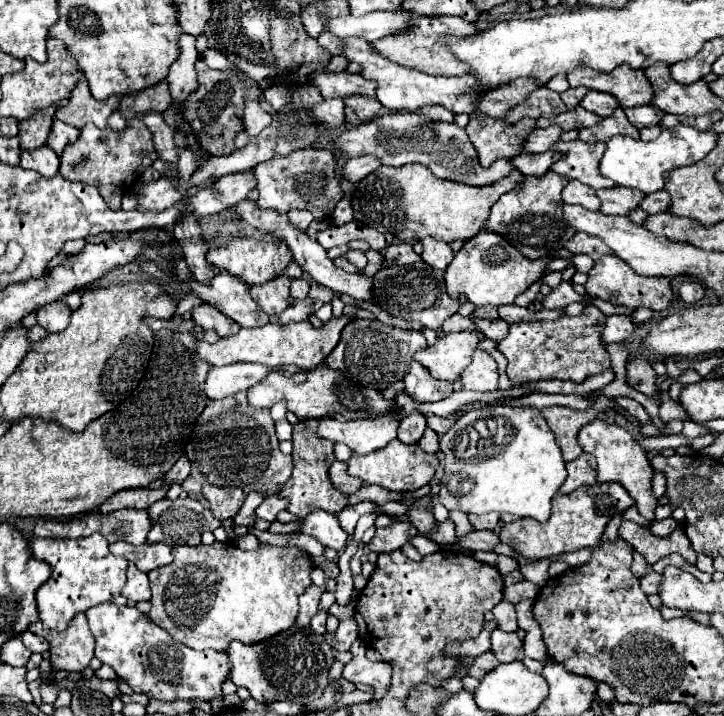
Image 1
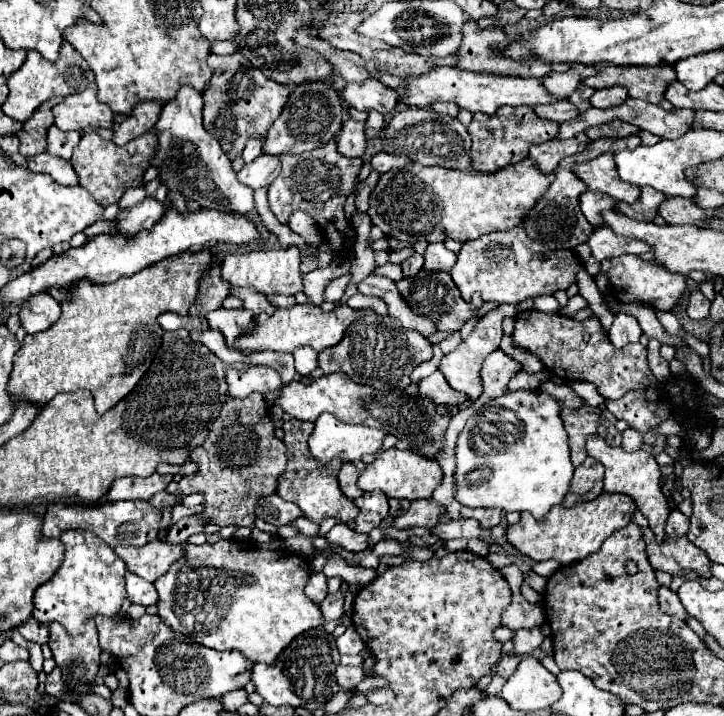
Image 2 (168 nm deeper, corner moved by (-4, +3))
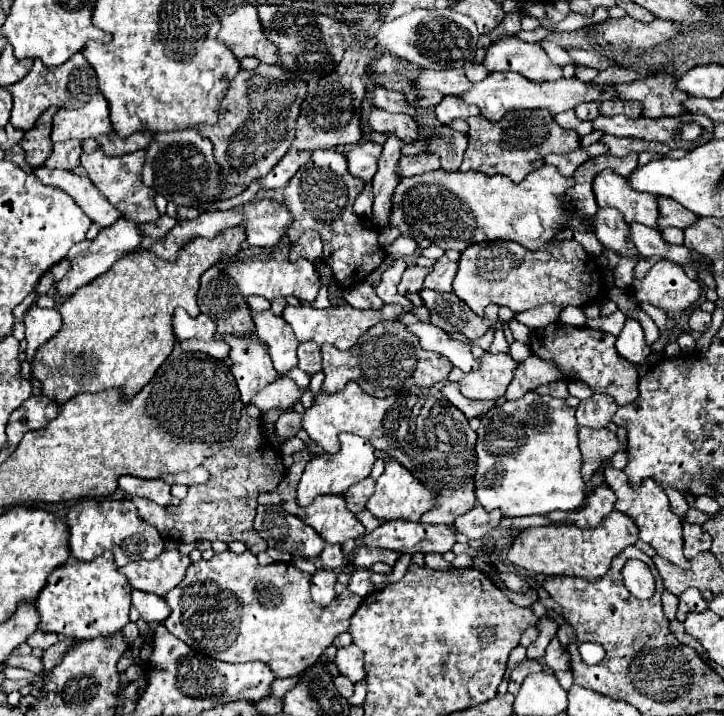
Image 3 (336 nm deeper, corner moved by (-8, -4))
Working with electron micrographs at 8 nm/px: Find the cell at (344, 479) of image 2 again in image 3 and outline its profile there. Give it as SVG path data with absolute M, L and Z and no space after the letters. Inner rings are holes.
M369 476L357 484L353 484L347 492L345 492L345 502L347 502L347 508L357 514L365 508L367 500L371 498L371 494L375 492L375 480Z

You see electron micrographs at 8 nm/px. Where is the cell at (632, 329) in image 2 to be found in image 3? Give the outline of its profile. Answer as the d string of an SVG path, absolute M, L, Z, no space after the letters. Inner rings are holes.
M627 320L621 334L617 336L617 354L623 356L625 360L633 362L633 364L640 365L639 374L647 374L649 367L643 366L643 360L649 356L651 352L651 346L645 342L645 336L643 336L643 328L637 320Z

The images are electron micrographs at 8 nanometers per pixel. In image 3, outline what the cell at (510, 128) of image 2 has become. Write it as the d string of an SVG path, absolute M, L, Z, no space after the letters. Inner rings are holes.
M515 110L507 112L503 120L491 122L483 116L467 118L469 124L469 146L465 150L465 158L461 170L475 170L483 174L503 174L513 182L521 182L527 174L545 164L547 154L567 154L579 148L579 134L559 128L555 118L547 110Z

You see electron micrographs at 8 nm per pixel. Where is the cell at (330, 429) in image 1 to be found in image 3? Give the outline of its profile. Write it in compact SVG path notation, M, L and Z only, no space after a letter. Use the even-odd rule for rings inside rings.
M341 434L339 442L341 442L341 450L337 454L315 456L305 466L305 472L297 486L297 504L299 506L311 504L311 500L315 500L321 494L341 494L343 496L349 490L349 486L353 486L355 482L361 482L363 478L369 476L371 466L375 464L375 454L373 454L375 448L367 440L363 440L355 434Z

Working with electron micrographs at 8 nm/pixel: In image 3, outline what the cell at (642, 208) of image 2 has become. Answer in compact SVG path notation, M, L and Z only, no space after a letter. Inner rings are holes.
M659 198L659 212L661 212L659 230L665 230L669 226L677 226L683 230L683 228L689 228L689 224L695 224L695 220L699 220L699 216L695 216L693 212L687 212L687 208L667 198Z

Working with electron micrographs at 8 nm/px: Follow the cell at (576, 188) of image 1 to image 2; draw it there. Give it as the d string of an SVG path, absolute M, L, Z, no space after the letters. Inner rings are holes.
M585 191L581 193L579 197L579 205L581 205L581 211L583 215L587 217L587 221L593 225L593 227L599 227L601 225L601 211L605 209L611 209L613 207L613 199L607 197L605 193L599 193L599 191Z

